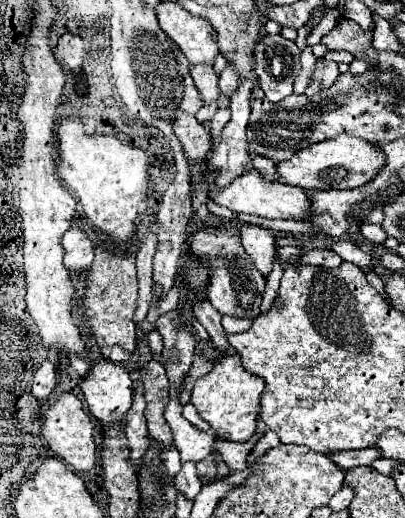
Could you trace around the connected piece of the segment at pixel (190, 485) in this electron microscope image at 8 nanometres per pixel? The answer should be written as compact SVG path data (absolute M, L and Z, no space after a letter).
M189 463L183 465L181 473L177 473L177 477L175 477L173 483L175 483L177 491L183 493L189 501L193 501L193 499L197 497L197 493L201 491L201 487L203 487L203 483L201 483L199 477L197 477L195 465L189 465Z

